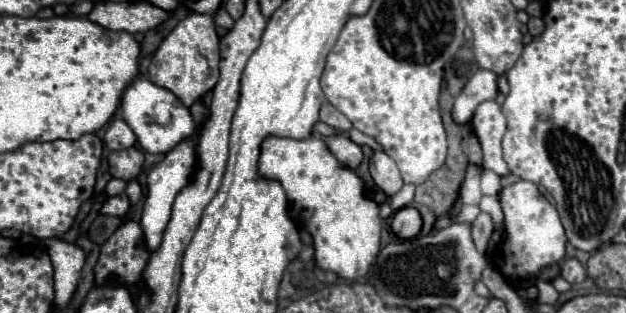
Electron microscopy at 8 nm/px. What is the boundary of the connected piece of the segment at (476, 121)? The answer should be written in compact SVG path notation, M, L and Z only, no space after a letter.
M484 101L476 107L472 117L472 129L482 145L482 165L496 171L498 175L508 175L508 165L502 159L502 137L506 133L506 119L496 101Z

